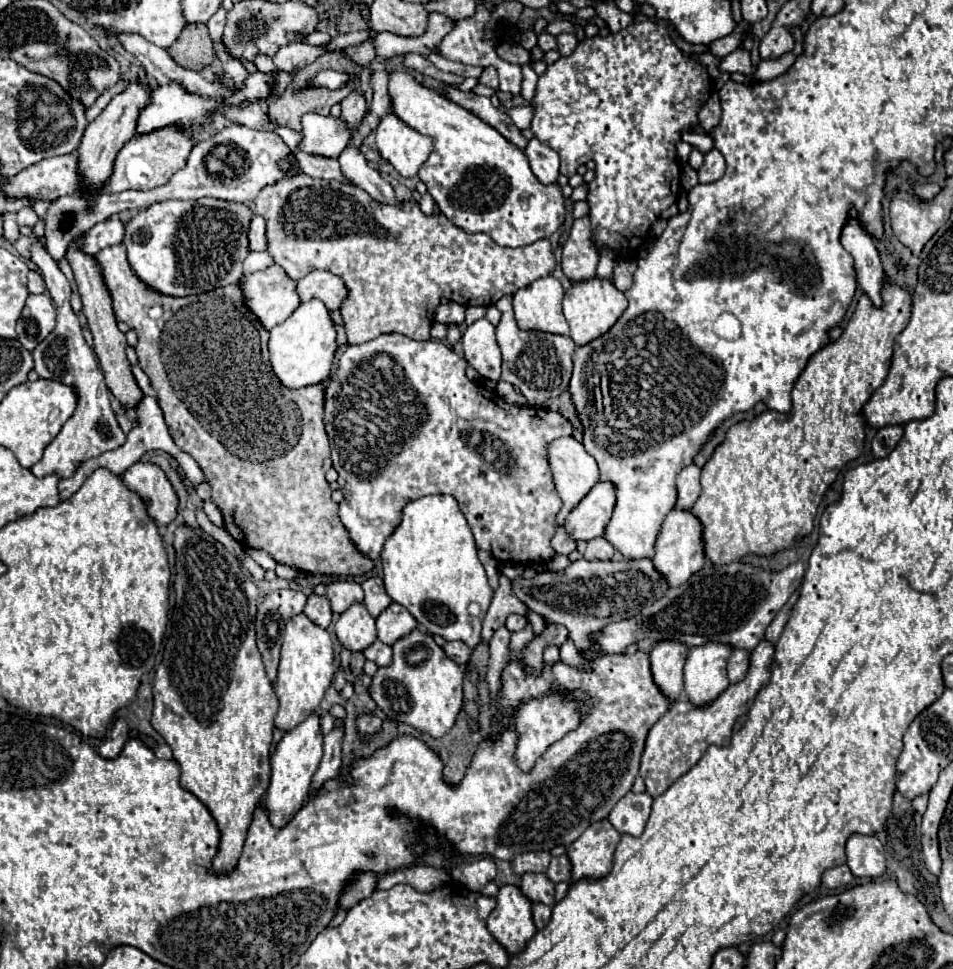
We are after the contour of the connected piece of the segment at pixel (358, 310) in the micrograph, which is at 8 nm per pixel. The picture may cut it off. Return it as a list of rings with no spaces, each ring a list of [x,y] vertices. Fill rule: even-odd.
[[[299,174],[299,176],[293,176],[293,178],[285,178],[281,182],[273,184],[273,186],[265,186],[259,192],[259,196],[255,198],[253,210],[255,210],[255,214],[259,214],[259,216],[263,216],[267,220],[267,238],[269,238],[269,248],[267,250],[269,250],[269,254],[273,256],[275,264],[279,264],[293,280],[301,280],[303,276],[307,276],[307,272],[313,272],[313,270],[329,270],[329,272],[335,272],[337,276],[343,278],[343,282],[345,282],[345,286],[349,290],[349,296],[341,304],[341,314],[343,314],[343,320],[345,320],[345,330],[347,330],[349,344],[369,342],[369,340],[381,336],[381,334],[387,334],[387,332],[401,332],[411,340],[429,340],[433,314],[435,314],[435,308],[437,308],[441,298],[449,298],[449,300],[459,302],[463,306],[493,306],[501,296],[515,294],[519,288],[535,282],[537,278],[549,276],[555,270],[555,258],[553,258],[553,252],[551,252],[551,242],[547,238],[537,240],[537,242],[527,244],[527,246],[521,246],[521,248],[505,248],[505,246],[495,244],[489,234],[463,232],[459,226],[455,226],[441,212],[431,214],[431,216],[423,214],[415,200],[413,202],[407,200],[407,202],[399,202],[395,206],[389,206],[389,204],[381,204],[381,202],[373,200],[365,190],[355,188],[353,184],[343,184],[343,182],[337,182],[337,180],[317,180],[317,178],[307,176],[307,174]]]

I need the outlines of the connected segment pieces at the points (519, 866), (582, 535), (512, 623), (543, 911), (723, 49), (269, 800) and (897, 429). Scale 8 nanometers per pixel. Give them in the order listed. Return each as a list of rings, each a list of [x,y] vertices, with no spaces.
[[[525,852],[523,856],[517,856],[511,862],[511,868],[517,874],[525,874],[525,872],[547,872],[551,854],[549,852]]]
[[[597,482],[593,490],[579,502],[565,520],[567,532],[573,540],[591,540],[603,536],[615,508],[613,482]]]
[[[511,614],[511,616],[507,616],[507,620],[505,620],[505,628],[509,630],[509,632],[519,632],[519,630],[523,630],[527,626],[527,618],[525,616],[519,616],[519,614]]]
[[[533,904],[533,922],[535,922],[535,926],[543,928],[543,924],[547,924],[547,920],[551,920],[551,906]]]
[[[741,22],[733,34],[729,34],[729,36],[725,36],[725,38],[719,38],[719,40],[711,42],[709,52],[711,52],[713,56],[717,56],[717,58],[723,58],[723,56],[731,54],[733,50],[741,48],[741,34],[747,32],[747,30],[749,30],[749,24]]]
[[[311,714],[305,722],[301,722],[295,730],[287,732],[281,742],[275,748],[275,754],[271,756],[271,782],[265,794],[265,808],[269,810],[271,824],[277,828],[285,826],[287,820],[303,806],[303,800],[309,796],[311,778],[323,758],[323,734],[321,734],[321,718],[317,714]]]
[[[885,426],[879,428],[877,434],[873,436],[871,442],[871,452],[875,458],[885,458],[891,454],[891,450],[895,448],[895,444],[901,440],[903,436],[903,426]]]

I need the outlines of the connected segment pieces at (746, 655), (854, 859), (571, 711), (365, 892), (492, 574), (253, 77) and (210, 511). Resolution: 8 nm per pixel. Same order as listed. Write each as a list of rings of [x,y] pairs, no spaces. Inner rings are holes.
[[[733,650],[733,654],[729,656],[729,662],[727,662],[727,672],[729,672],[731,684],[737,684],[747,676],[749,658],[751,658],[749,650]]]
[[[853,834],[847,840],[847,866],[857,878],[877,878],[885,874],[885,850],[877,836]]]
[[[547,694],[543,698],[535,698],[535,700],[527,700],[523,704],[519,704],[519,710],[515,714],[515,728],[519,734],[519,742],[517,742],[517,764],[523,770],[531,770],[535,760],[559,738],[563,738],[569,730],[575,730],[579,726],[579,704],[575,700],[557,696],[557,694]]]
[[[365,872],[365,874],[359,874],[355,878],[353,884],[349,884],[349,888],[345,890],[345,894],[341,896],[341,908],[351,908],[351,904],[357,904],[359,900],[365,900],[367,896],[373,894],[375,890],[375,884],[377,884],[377,876],[371,874],[371,872]]]
[[[478,550],[478,557],[485,568],[487,576],[489,576],[491,588],[497,588],[497,560],[489,552],[483,550]]]
[[[255,72],[255,74],[249,74],[247,80],[245,80],[245,88],[241,90],[235,90],[235,94],[231,98],[227,98],[229,104],[239,104],[243,100],[265,100],[269,94],[271,94],[271,76],[277,76],[277,74],[263,74],[263,72]]]
[[[203,500],[203,510],[205,510],[205,514],[209,516],[209,520],[211,520],[215,526],[223,526],[221,510],[219,510],[211,500]]]

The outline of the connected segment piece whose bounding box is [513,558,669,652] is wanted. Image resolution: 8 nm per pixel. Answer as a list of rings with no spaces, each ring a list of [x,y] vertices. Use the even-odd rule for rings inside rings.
[[[583,558],[561,572],[547,570],[537,574],[533,580],[513,580],[515,596],[521,602],[529,604],[529,608],[539,616],[545,616],[551,622],[565,626],[575,646],[585,652],[591,652],[587,632],[601,630],[611,622],[621,622],[631,616],[637,616],[643,610],[643,606],[663,598],[667,588],[667,580],[655,570],[651,558],[621,562],[589,562]]]

